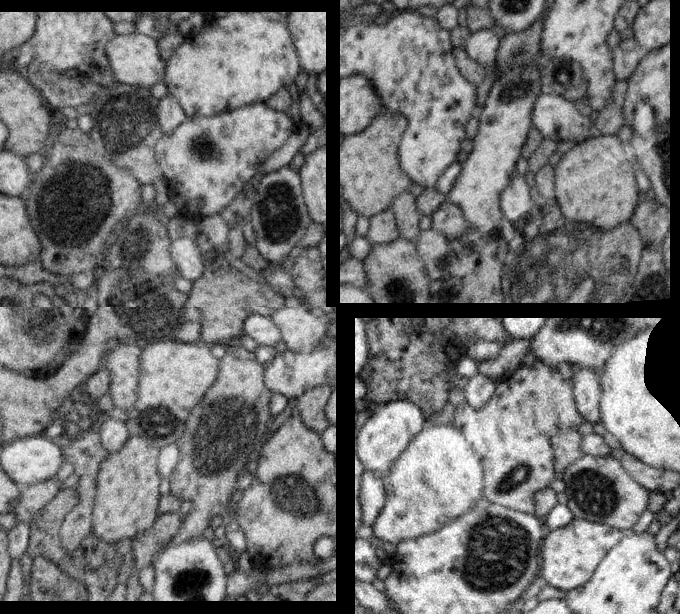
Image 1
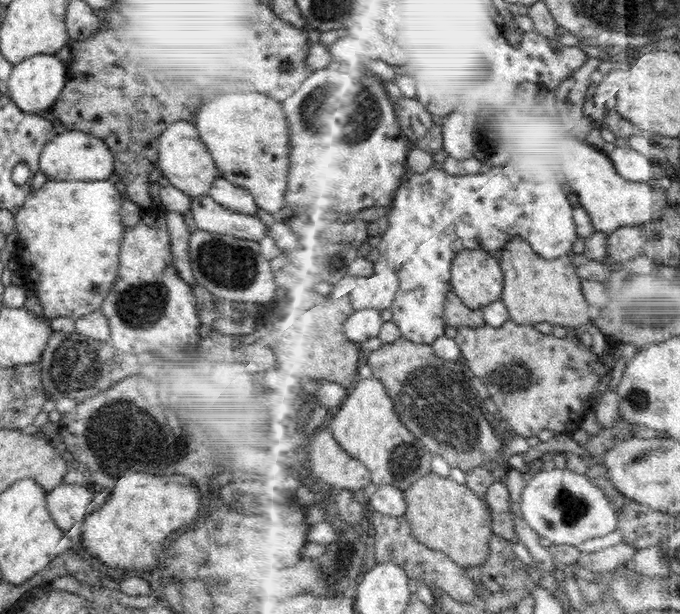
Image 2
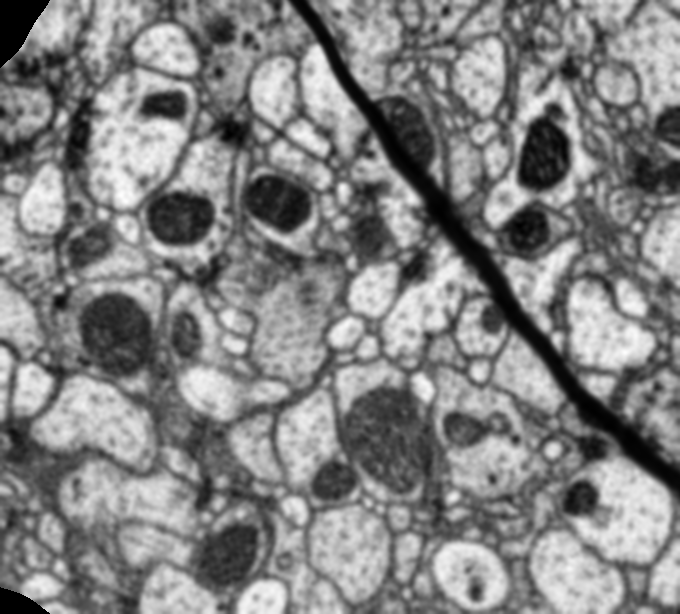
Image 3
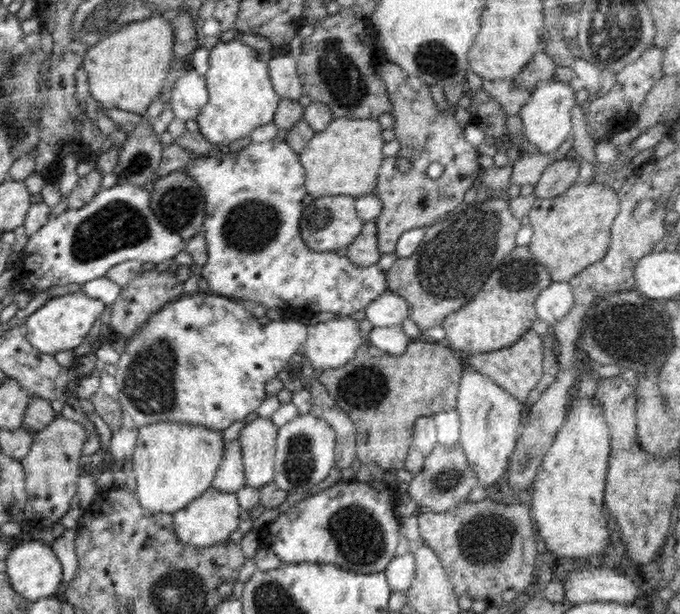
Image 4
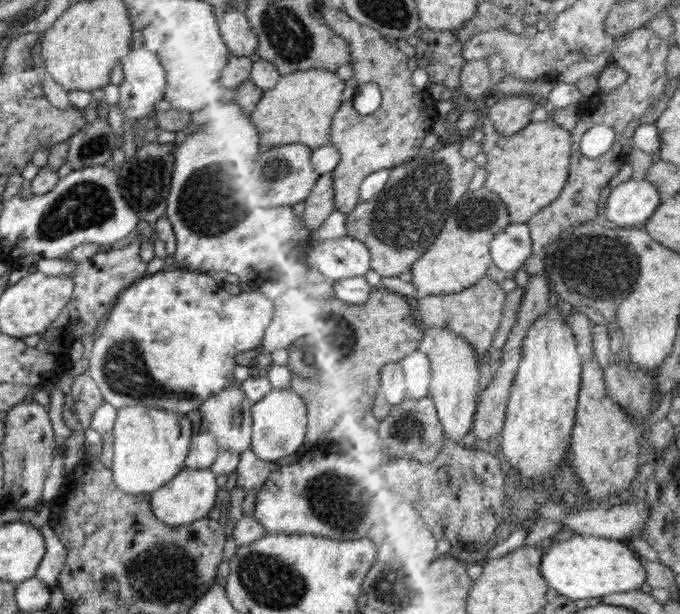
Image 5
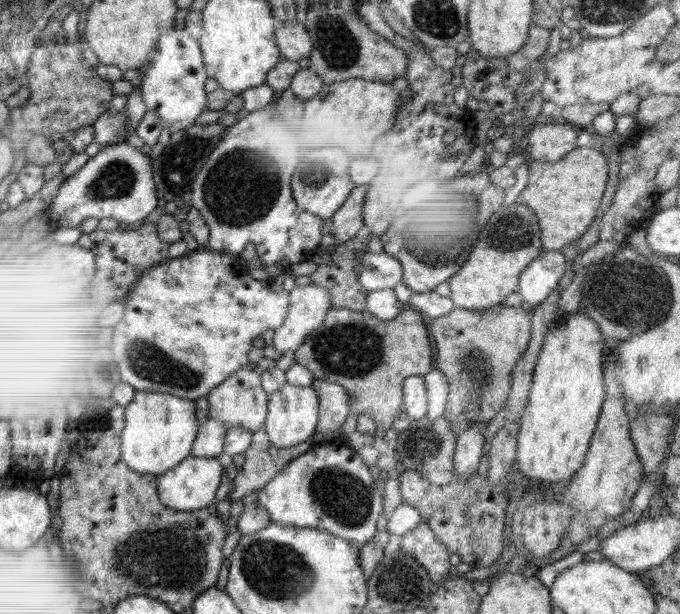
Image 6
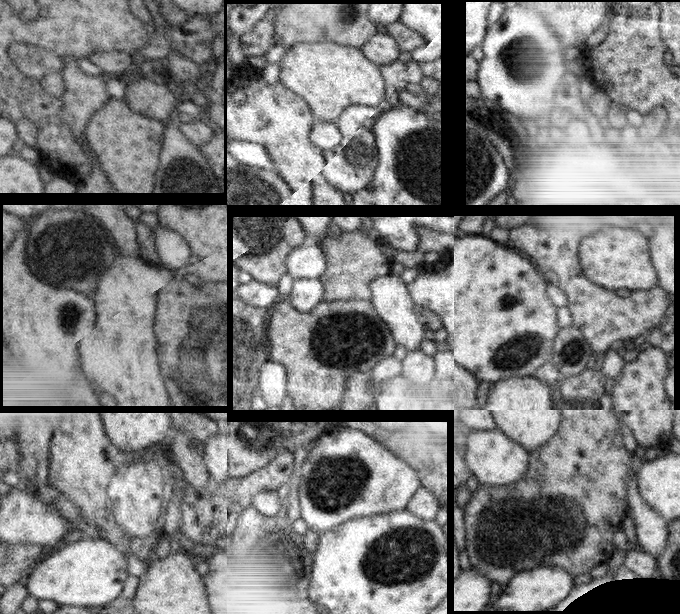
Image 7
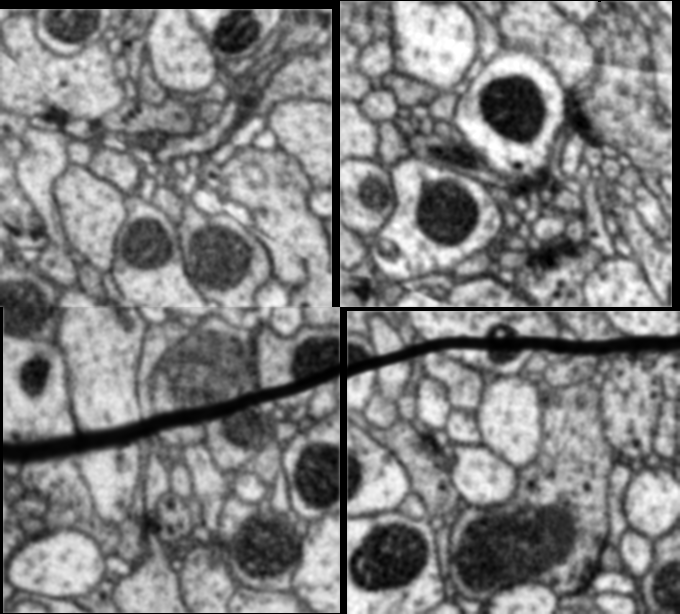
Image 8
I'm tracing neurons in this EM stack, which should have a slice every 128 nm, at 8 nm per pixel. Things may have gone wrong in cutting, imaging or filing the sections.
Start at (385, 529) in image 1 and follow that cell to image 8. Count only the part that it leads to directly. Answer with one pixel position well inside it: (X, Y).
(508, 417)

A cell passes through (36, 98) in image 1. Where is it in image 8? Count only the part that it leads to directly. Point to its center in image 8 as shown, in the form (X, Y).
(150, 600)

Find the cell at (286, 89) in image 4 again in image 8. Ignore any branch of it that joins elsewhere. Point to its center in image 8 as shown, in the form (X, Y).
(377, 59)

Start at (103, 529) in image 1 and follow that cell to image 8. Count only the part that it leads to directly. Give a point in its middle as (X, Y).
(91, 212)

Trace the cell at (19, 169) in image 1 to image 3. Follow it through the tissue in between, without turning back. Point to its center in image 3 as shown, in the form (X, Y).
(33, 387)

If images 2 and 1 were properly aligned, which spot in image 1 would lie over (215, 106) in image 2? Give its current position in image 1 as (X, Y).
(447, 433)

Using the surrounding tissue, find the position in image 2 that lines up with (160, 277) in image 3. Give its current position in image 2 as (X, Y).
(145, 368)

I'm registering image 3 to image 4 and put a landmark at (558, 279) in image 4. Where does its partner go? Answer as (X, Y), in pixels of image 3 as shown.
(306, 518)

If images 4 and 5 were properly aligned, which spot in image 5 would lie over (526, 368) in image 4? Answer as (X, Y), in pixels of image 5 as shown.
(488, 308)

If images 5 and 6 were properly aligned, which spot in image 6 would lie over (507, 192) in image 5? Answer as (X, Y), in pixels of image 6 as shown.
(541, 214)

